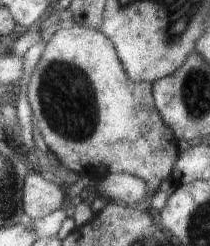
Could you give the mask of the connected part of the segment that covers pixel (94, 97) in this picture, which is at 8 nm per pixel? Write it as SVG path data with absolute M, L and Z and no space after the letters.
M70 23L61 26L47 42L45 52L41 59L39 59L39 63L37 63L35 71L33 71L30 77L27 96L28 103L24 106L25 113L33 120L34 127L39 128L41 137L43 137L49 150L55 155L55 157L57 157L59 163L61 163L67 170L75 173L78 177L89 176L90 178L96 179L96 177L104 177L109 173L124 172L139 177L147 183L149 190L149 195L147 195L148 200L156 193L161 183L170 178L173 167L175 167L175 163L180 155L178 148L179 143L176 136L173 134L173 131L164 124L161 119L161 115L155 108L152 84L135 82L127 78L125 69L123 69L123 65L121 65L121 61L119 61L117 57L113 43L111 43L111 41L107 39L100 30L97 31L89 27L72 25Z

